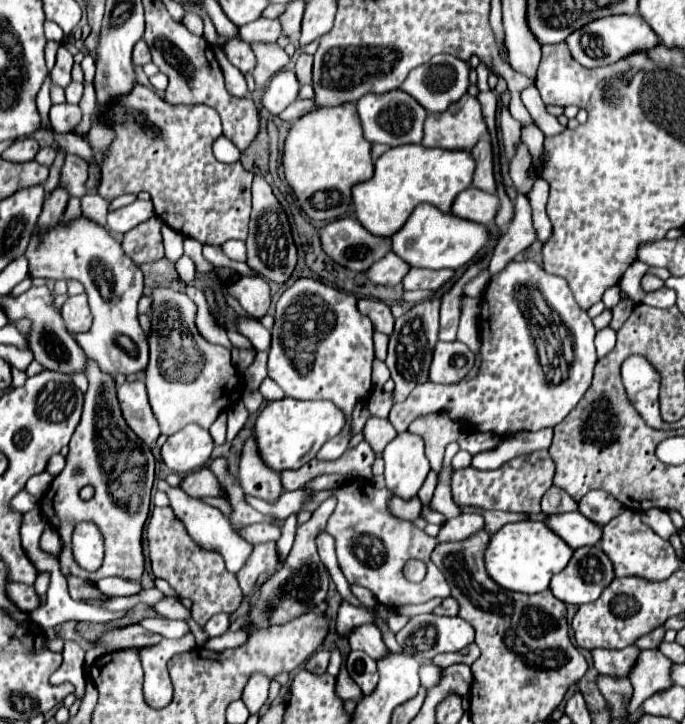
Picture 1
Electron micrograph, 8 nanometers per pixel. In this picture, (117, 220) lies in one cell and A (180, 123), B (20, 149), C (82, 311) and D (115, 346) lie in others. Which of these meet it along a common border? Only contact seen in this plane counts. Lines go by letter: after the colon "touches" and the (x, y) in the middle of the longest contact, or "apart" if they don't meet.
A: touches (153, 207)
B: apart
C: apart
D: touches (111, 231)

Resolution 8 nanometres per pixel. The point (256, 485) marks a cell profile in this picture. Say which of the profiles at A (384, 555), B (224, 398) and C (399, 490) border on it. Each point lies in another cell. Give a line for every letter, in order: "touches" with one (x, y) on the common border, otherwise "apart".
A: touches (265, 500)
B: apart
C: apart

